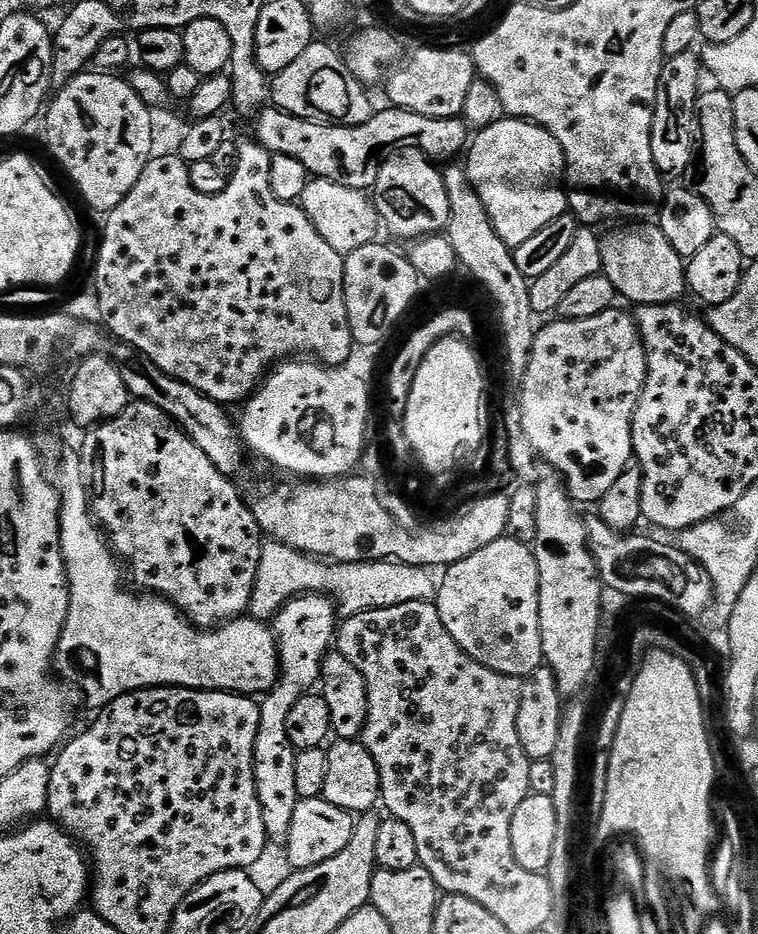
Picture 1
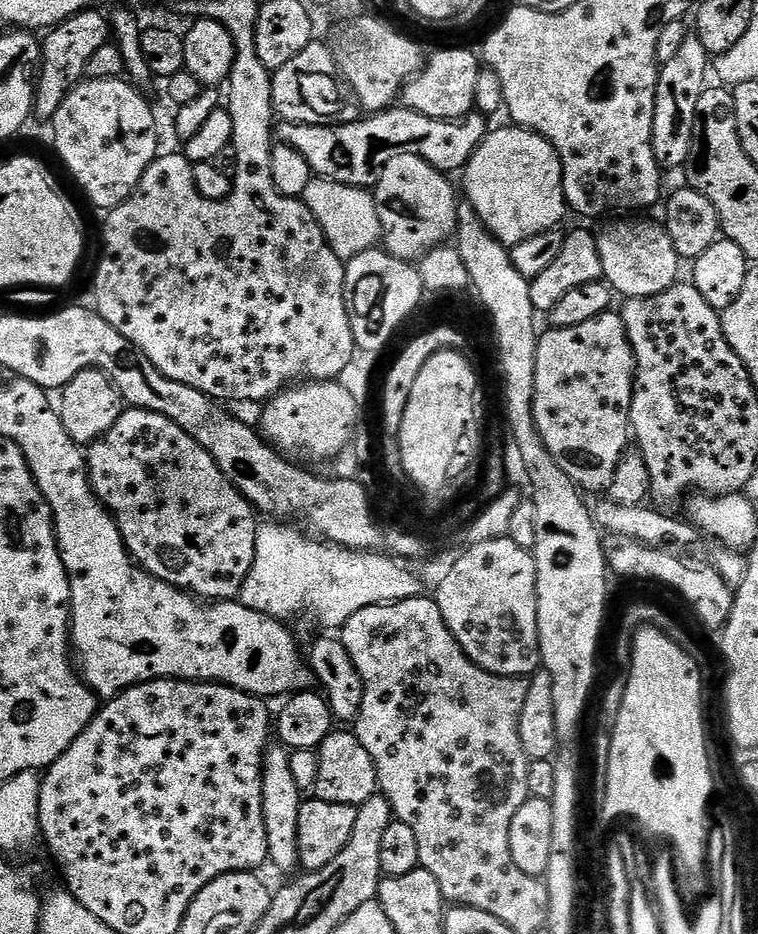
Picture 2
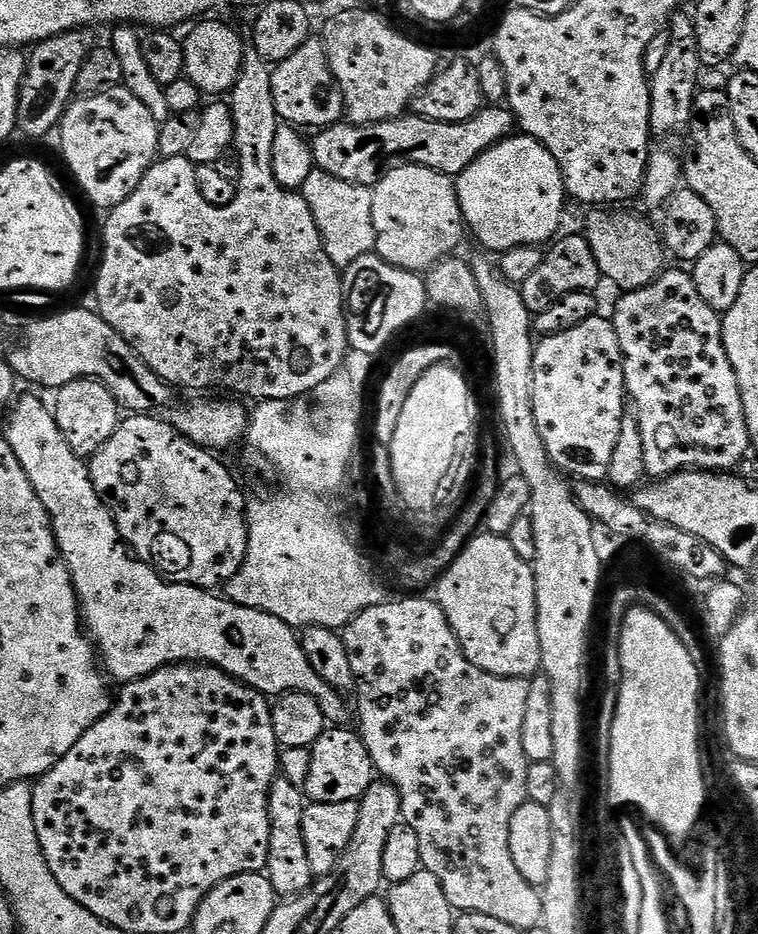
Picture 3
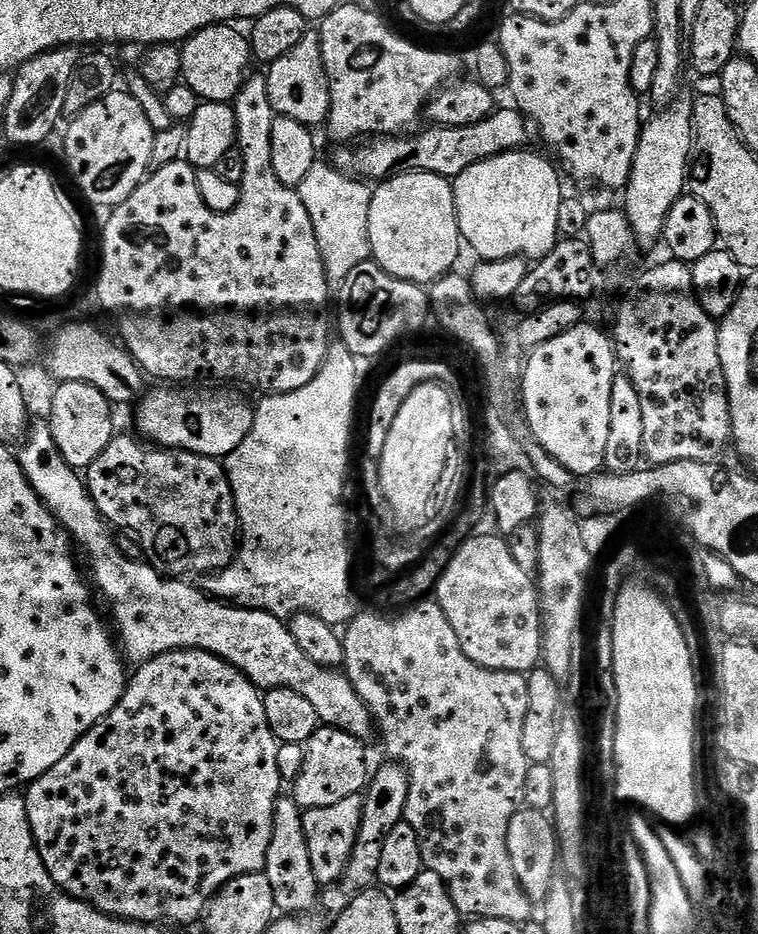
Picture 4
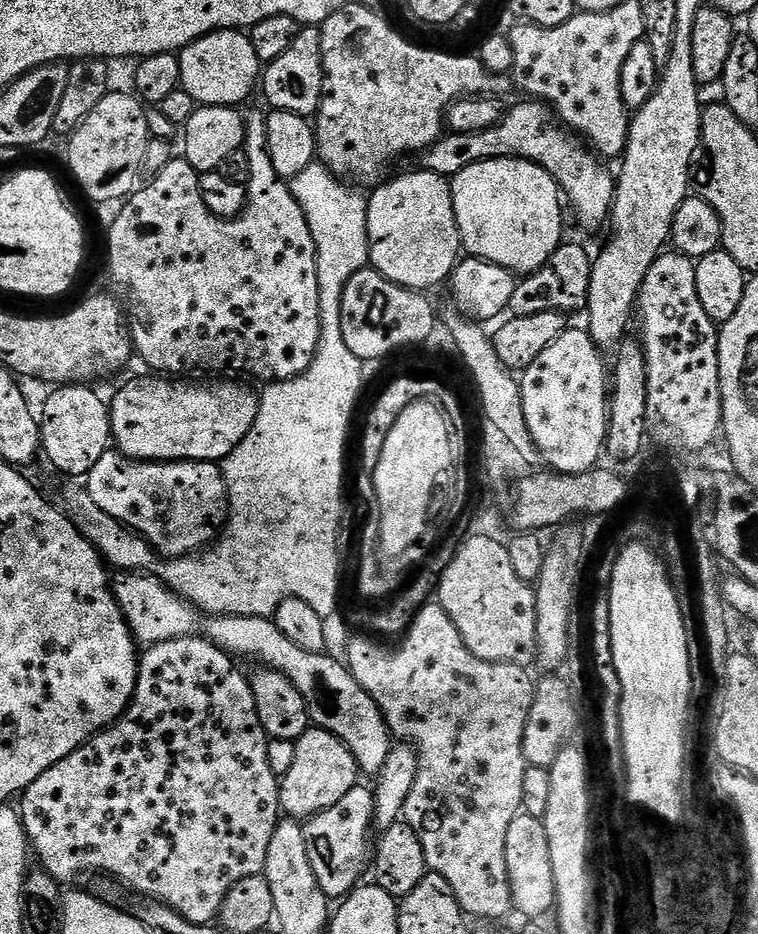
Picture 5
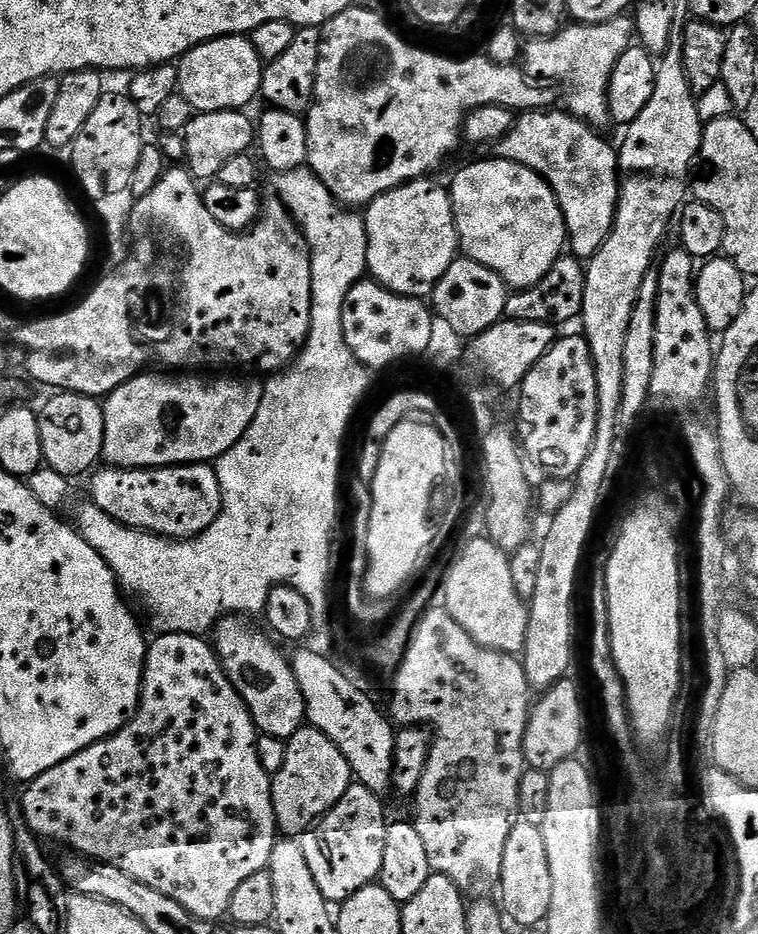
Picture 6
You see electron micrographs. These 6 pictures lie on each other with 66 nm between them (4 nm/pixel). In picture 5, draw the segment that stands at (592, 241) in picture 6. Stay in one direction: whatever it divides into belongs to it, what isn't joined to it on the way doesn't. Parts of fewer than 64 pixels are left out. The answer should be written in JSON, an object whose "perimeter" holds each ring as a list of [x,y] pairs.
{"perimeter":[[[531,98],[521,99],[521,104],[509,107],[498,123],[490,130],[478,134],[458,134],[449,131],[441,135],[429,148],[419,153],[419,167],[445,178],[457,176],[466,166],[497,158],[529,160],[542,166],[559,186],[561,193],[572,203],[576,216],[584,228],[600,228],[609,223],[612,201],[616,198],[616,180],[608,173],[603,159],[597,156],[579,136],[560,123],[547,104]]]}

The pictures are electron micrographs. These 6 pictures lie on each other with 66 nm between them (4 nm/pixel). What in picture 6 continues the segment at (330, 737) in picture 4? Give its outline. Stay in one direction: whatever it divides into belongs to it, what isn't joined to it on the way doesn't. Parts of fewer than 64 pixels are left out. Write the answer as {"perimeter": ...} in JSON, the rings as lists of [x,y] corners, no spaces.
{"perimeter":[[[299,728],[286,742],[286,762],[282,762],[282,770],[272,776],[277,829],[288,838],[303,836],[336,805],[352,783],[352,767],[346,762],[342,750],[316,728]]]}

